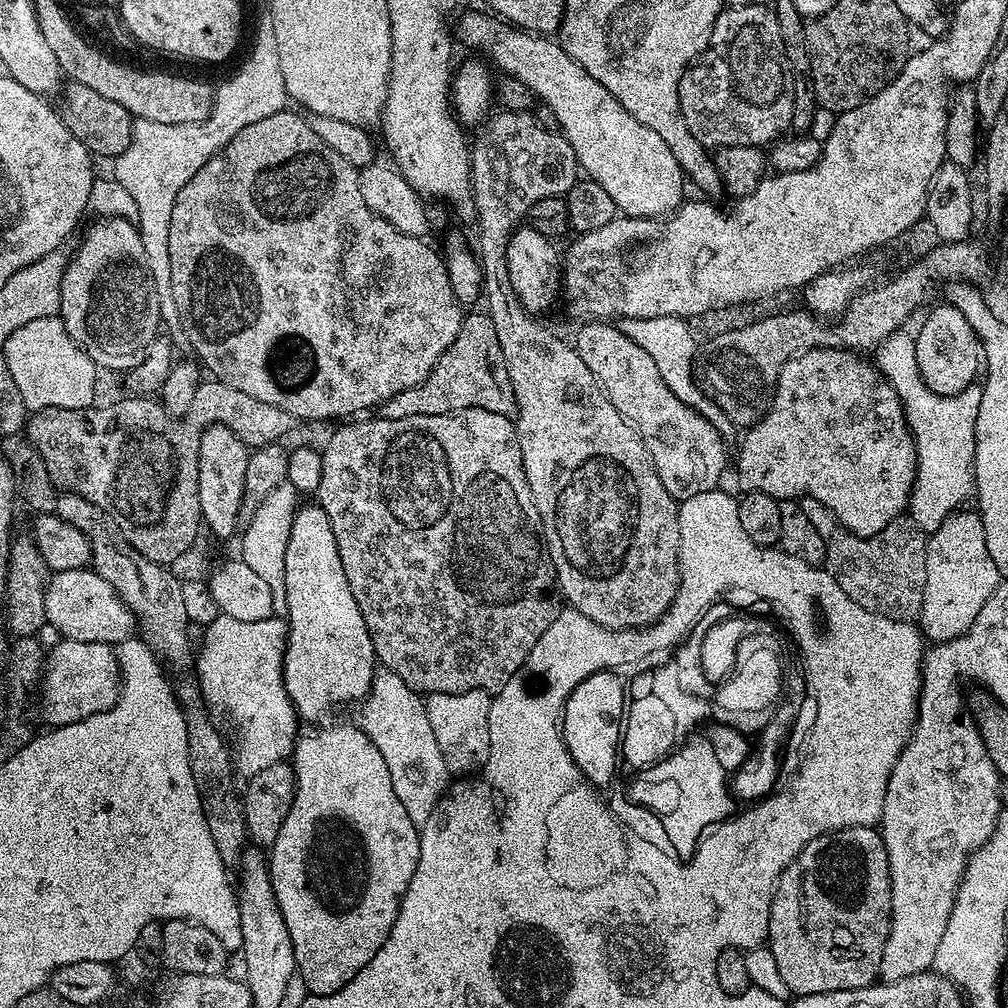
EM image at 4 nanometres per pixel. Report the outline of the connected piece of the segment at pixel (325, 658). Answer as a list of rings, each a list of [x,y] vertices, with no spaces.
[[[312,502],[305,506],[297,507],[296,516],[290,526],[290,538],[286,543],[285,556],[285,588],[282,591],[282,604],[288,607],[286,623],[288,626],[288,638],[284,646],[284,684],[293,706],[301,717],[316,716],[319,712],[327,710],[331,704],[348,704],[351,700],[360,702],[367,696],[372,688],[372,674],[378,667],[376,651],[372,645],[370,634],[366,630],[366,622],[362,622],[362,610],[358,610],[358,602],[354,602],[354,594],[350,594],[350,582],[346,582],[346,570],[342,570],[342,558],[338,558],[338,542],[334,542],[334,530],[330,526],[330,518],[326,518],[324,509],[319,503]]]

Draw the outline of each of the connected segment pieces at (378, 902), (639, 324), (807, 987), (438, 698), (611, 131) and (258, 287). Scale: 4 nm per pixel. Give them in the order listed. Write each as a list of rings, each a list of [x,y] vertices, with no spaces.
[[[355,723],[336,724],[333,728],[324,728],[313,736],[301,735],[295,742],[294,751],[290,756],[290,763],[296,775],[295,792],[293,802],[278,830],[277,840],[270,846],[270,859],[268,860],[268,872],[272,875],[272,893],[276,895],[278,906],[282,910],[282,918],[286,922],[286,930],[290,930],[290,942],[294,946],[294,958],[296,959],[296,971],[299,979],[304,979],[307,991],[313,996],[325,996],[334,994],[382,950],[394,922],[398,918],[398,910],[402,898],[406,894],[406,886],[410,886],[410,878],[414,878],[414,870],[418,866],[418,854],[420,853],[420,833],[418,826],[410,822],[410,814],[398,802],[398,794],[394,794],[394,782],[390,778],[390,770],[386,770],[386,758],[382,758],[382,750],[370,742],[370,738]]]
[[[659,316],[658,318],[624,320],[622,327],[631,340],[638,342],[638,346],[642,346],[642,350],[646,350],[650,358],[654,358],[654,366],[658,366],[662,382],[666,382],[666,386],[674,390],[677,398],[695,408],[697,412],[708,414],[711,413],[710,410],[714,408],[714,404],[702,391],[697,377],[696,380],[692,377],[692,359],[696,356],[696,336],[688,324],[691,323],[687,319],[678,316]]]
[[[875,827],[870,828],[844,828],[840,832],[828,832],[824,836],[814,838],[803,848],[786,866],[786,870],[776,883],[776,893],[772,895],[772,913],[766,948],[772,951],[772,960],[776,963],[776,972],[780,980],[796,996],[809,996],[810,994],[826,994],[834,990],[858,990],[867,988],[879,977],[882,950],[886,946],[886,938],[892,921],[892,903],[890,902],[890,866],[884,845],[884,837]]]
[[[480,688],[469,692],[433,692],[427,697],[430,727],[434,730],[434,738],[438,738],[438,750],[442,750],[449,773],[475,774],[488,761],[491,705],[492,696]]]
[[[479,11],[466,13],[457,22],[456,28],[454,24],[455,39],[459,43],[461,40],[466,47],[473,48],[476,51],[473,53],[487,58],[493,65],[496,63],[503,75],[518,78],[518,82],[525,84],[536,95],[541,105],[554,110],[560,123],[560,132],[574,150],[577,165],[583,171],[584,168],[588,171],[585,172],[587,179],[598,182],[606,189],[606,194],[614,198],[617,209],[623,215],[664,218],[685,203],[686,177],[678,158],[674,158],[670,146],[666,146],[666,142],[662,142],[662,138],[658,138],[658,134],[654,134],[650,126],[642,126],[638,118],[629,114],[614,98],[614,94],[610,94],[610,90],[602,86],[602,82],[590,78],[590,74],[586,74],[586,70],[582,70],[582,66],[578,66],[578,62],[574,62],[574,58],[570,58],[570,54],[566,54],[564,47],[555,39],[518,28],[487,11]]]
[[[283,110],[270,117],[261,118],[238,131],[214,153],[178,190],[174,210],[170,210],[170,267],[174,301],[191,351],[200,355],[199,363],[209,368],[215,379],[230,385],[258,402],[278,406],[287,416],[300,420],[336,420],[364,414],[367,408],[379,409],[390,398],[418,386],[428,377],[430,370],[442,358],[442,354],[458,338],[465,313],[450,286],[444,257],[427,244],[427,239],[400,232],[386,218],[376,216],[362,198],[360,168],[351,164],[338,152],[331,149],[314,132],[311,123],[296,112]]]

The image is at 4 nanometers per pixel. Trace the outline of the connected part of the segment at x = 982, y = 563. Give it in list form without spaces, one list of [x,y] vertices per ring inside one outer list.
[[[908,330],[890,332],[880,341],[875,349],[874,363],[898,394],[908,431],[916,442],[916,481],[912,483],[910,517],[924,533],[930,534],[927,539],[925,586],[938,588],[940,604],[954,604],[954,632],[964,633],[977,620],[982,606],[1002,582],[1000,571],[986,549],[979,513],[974,510],[958,512],[947,518],[974,492],[976,419],[984,390],[979,383],[973,382],[957,396],[939,396],[931,392],[916,365],[913,333],[904,331]]]

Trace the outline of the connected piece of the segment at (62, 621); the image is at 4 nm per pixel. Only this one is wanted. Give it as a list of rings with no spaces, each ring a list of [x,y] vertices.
[[[88,568],[55,573],[44,589],[46,621],[66,640],[117,645],[134,632],[134,617],[118,594],[102,577]]]

